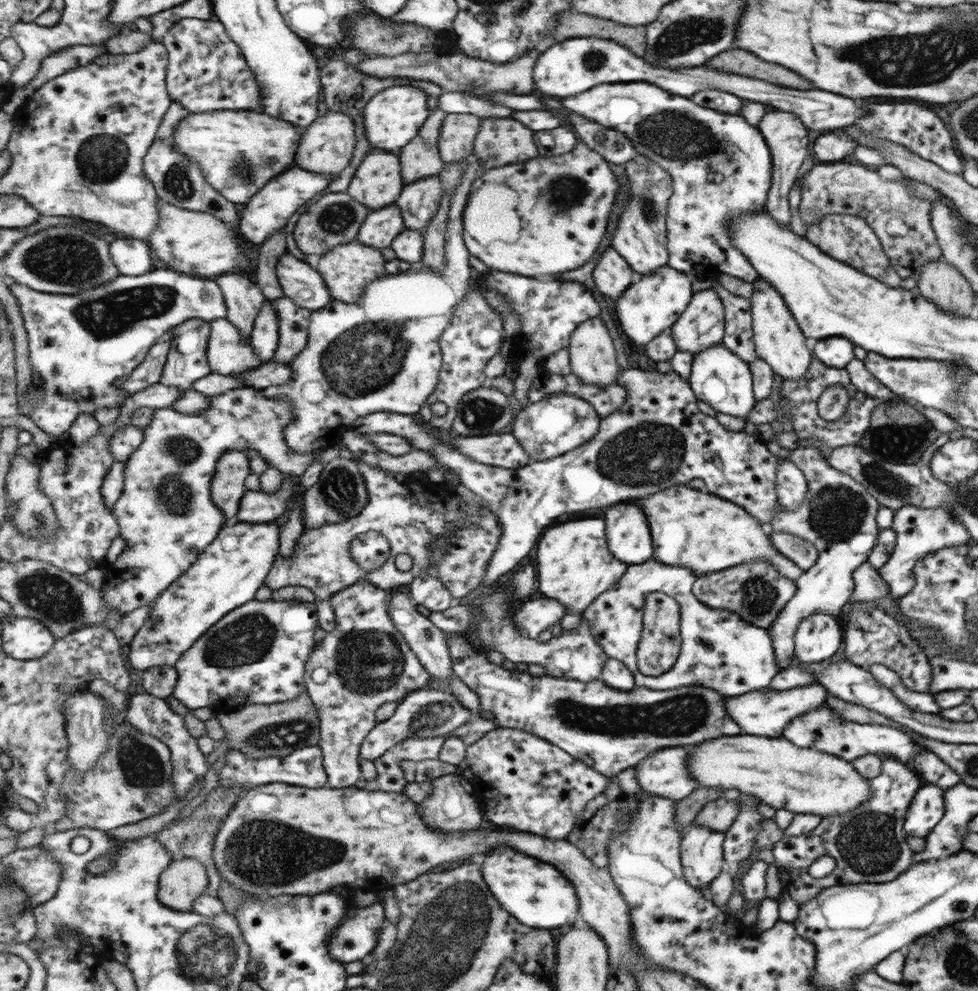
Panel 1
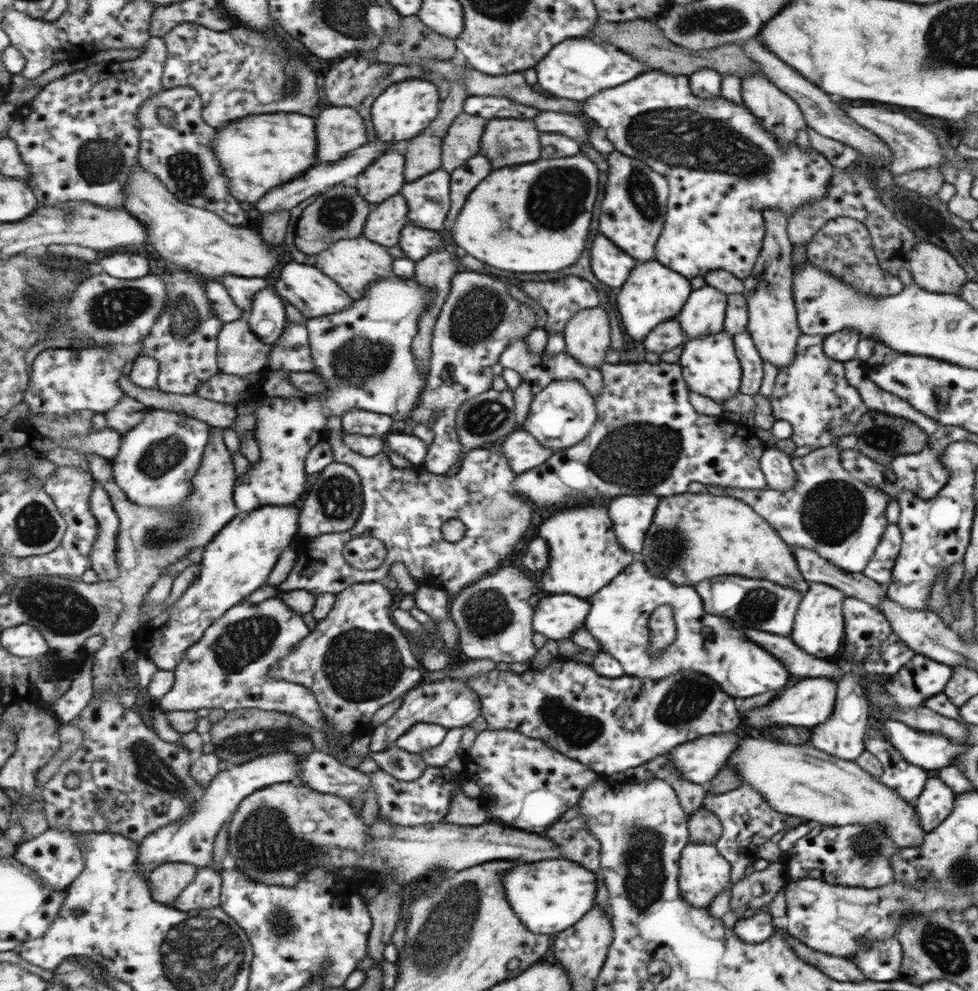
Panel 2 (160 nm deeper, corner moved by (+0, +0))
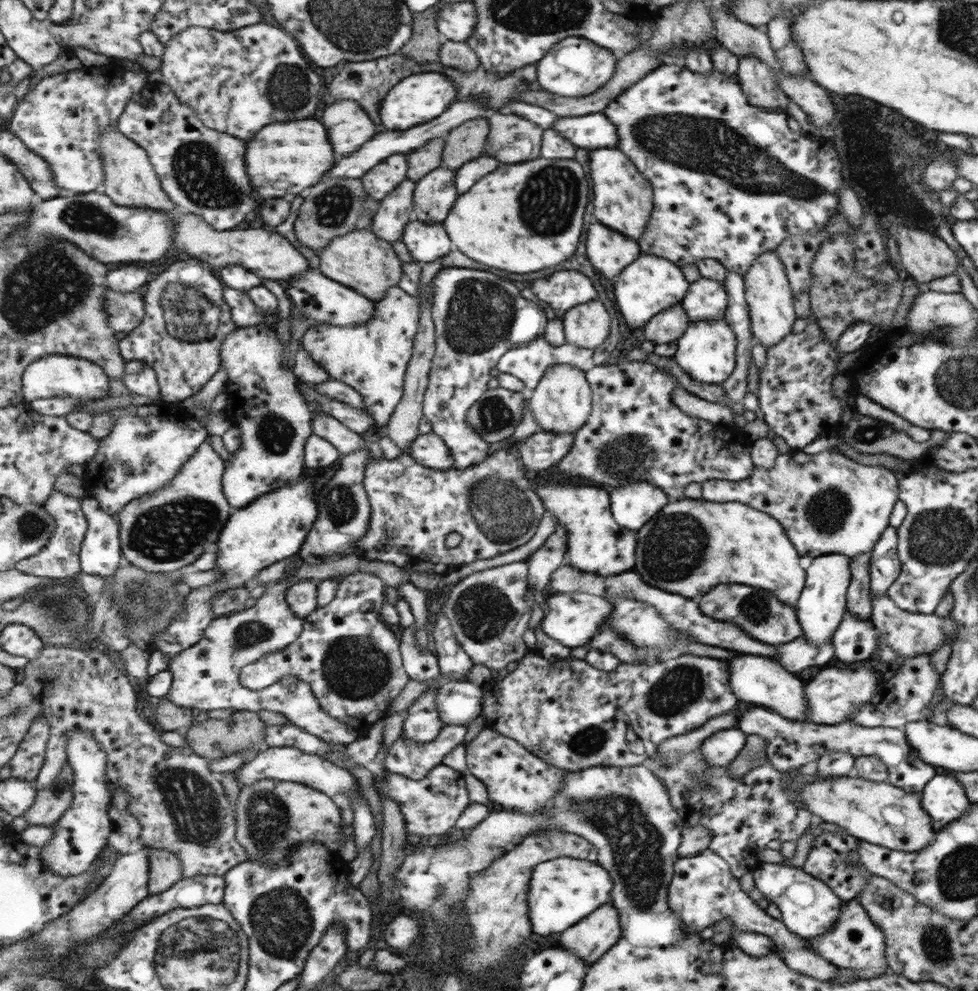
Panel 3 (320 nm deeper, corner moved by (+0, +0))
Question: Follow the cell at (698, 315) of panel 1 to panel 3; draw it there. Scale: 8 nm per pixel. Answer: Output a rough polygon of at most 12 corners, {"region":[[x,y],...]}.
{"region":[[700,276],[680,305],[688,321],[723,320],[724,285]]}

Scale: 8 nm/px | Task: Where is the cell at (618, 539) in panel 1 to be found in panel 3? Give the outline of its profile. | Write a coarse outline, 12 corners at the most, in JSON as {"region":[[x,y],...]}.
{"region":[[639,481],[609,489],[619,526],[637,532],[670,501]]}

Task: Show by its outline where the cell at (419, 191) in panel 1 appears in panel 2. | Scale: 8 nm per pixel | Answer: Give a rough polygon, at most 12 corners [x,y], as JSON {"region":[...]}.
{"region":[[443,168],[406,183],[410,222],[434,231],[451,210]]}

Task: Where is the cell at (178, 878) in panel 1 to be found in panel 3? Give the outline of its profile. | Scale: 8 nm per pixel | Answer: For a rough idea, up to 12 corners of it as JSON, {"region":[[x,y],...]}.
{"region":[[174,852],[150,854],[147,890],[161,894],[185,878]]}

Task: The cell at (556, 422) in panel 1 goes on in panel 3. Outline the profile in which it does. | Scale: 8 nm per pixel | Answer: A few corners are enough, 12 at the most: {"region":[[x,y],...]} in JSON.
{"region":[[547,366],[529,407],[538,430],[567,434],[590,416],[585,372]]}

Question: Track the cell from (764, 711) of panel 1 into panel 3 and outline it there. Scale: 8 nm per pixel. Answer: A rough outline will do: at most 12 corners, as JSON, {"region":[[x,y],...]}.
{"region":[[862,662],[805,685],[808,720],[845,723],[881,686]]}

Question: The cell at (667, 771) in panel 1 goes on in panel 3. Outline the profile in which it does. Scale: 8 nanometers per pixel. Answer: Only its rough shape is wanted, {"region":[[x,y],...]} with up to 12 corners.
{"region":[[723,729],[697,752],[710,767],[724,767],[743,748],[745,736]]}

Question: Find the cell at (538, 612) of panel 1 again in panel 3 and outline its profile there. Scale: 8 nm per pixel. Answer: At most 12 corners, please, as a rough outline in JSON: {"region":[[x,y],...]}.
{"region":[[555,593],[540,622],[570,649],[587,645],[611,614],[603,597]]}

